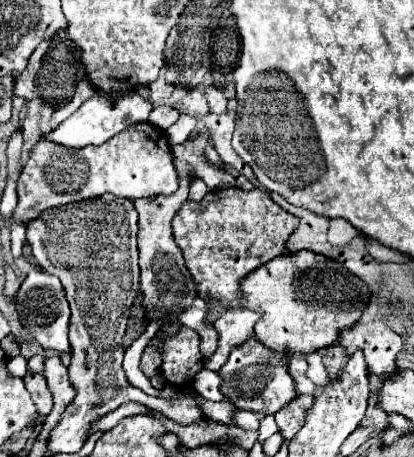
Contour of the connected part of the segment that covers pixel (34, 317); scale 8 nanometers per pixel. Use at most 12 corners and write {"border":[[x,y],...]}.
{"border":[[30,272],[16,296],[24,332],[70,352],[70,308],[56,276]]}

